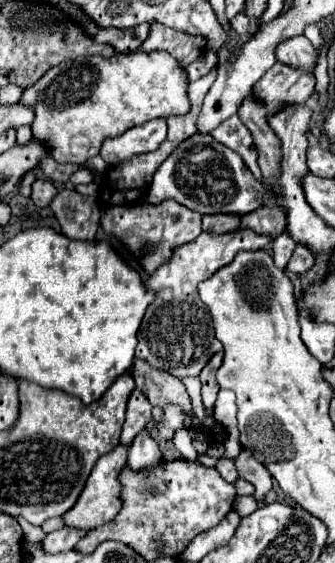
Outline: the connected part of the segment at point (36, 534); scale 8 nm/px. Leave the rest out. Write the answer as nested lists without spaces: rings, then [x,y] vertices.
[[[17,517],[16,520],[23,530],[24,539],[32,543],[38,543],[42,546],[46,533],[41,529],[41,527],[30,528],[29,522],[23,517]]]

